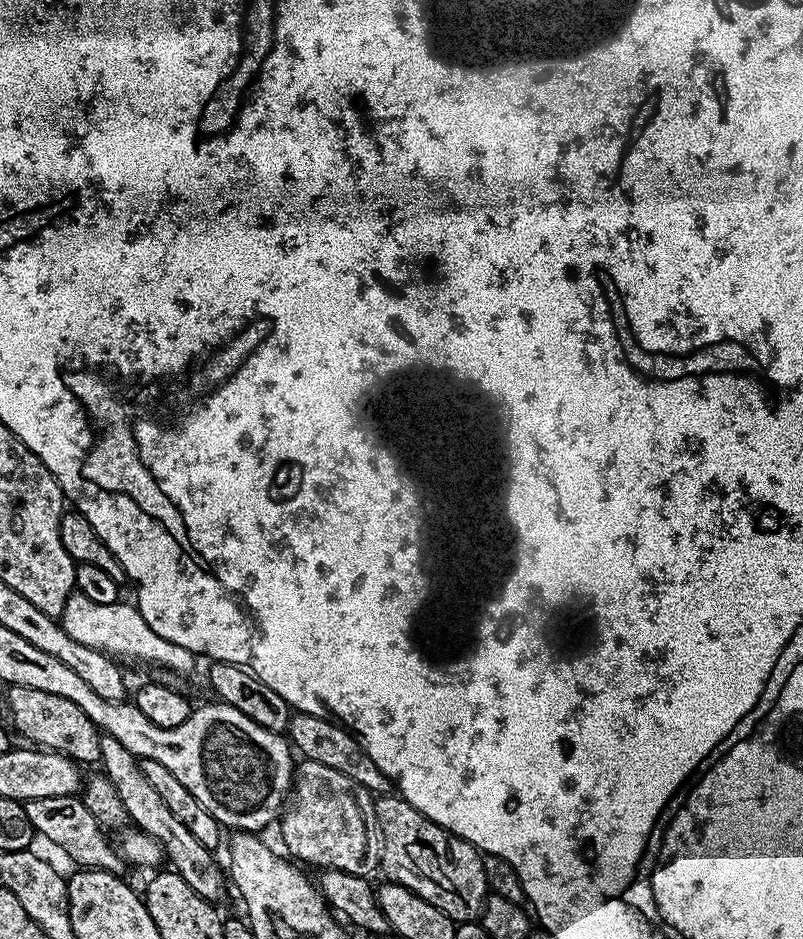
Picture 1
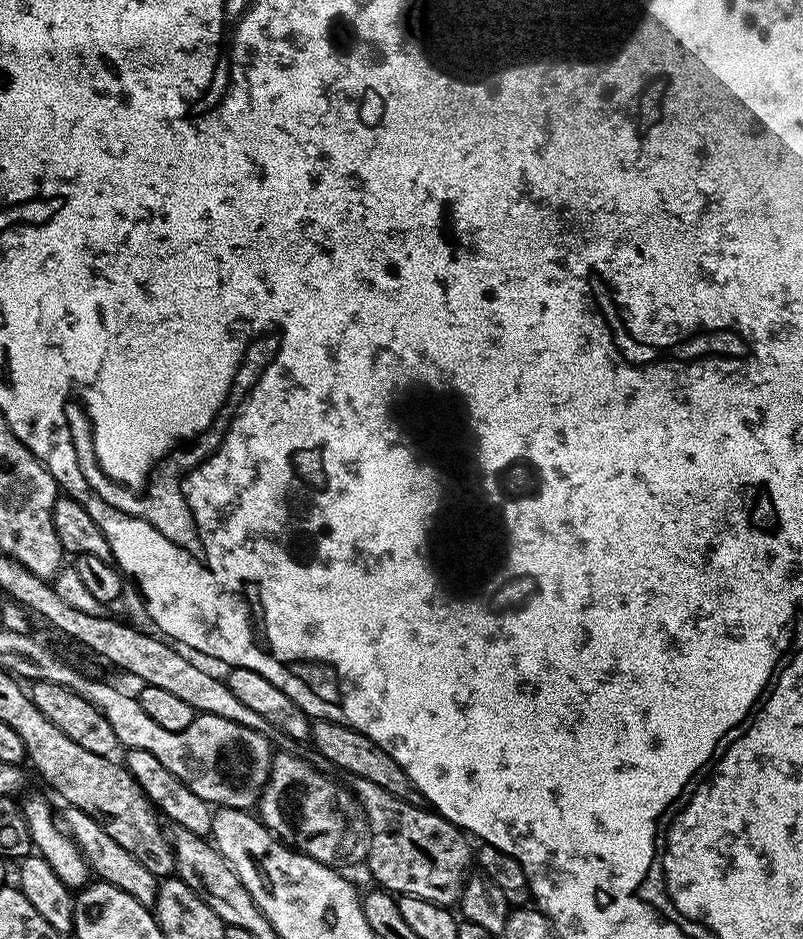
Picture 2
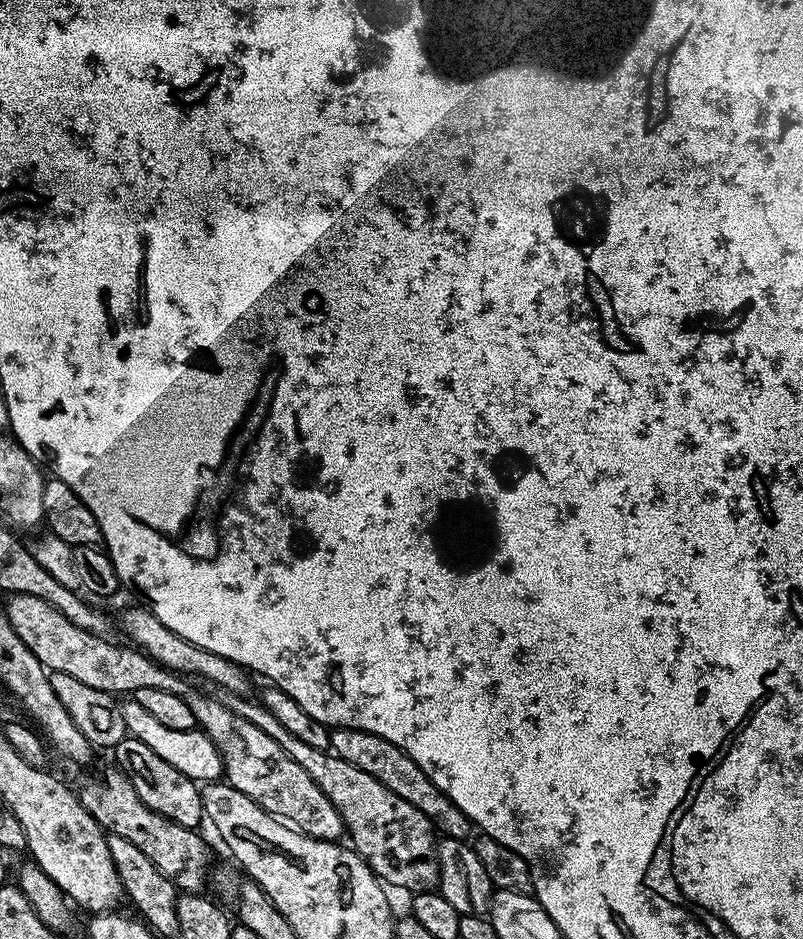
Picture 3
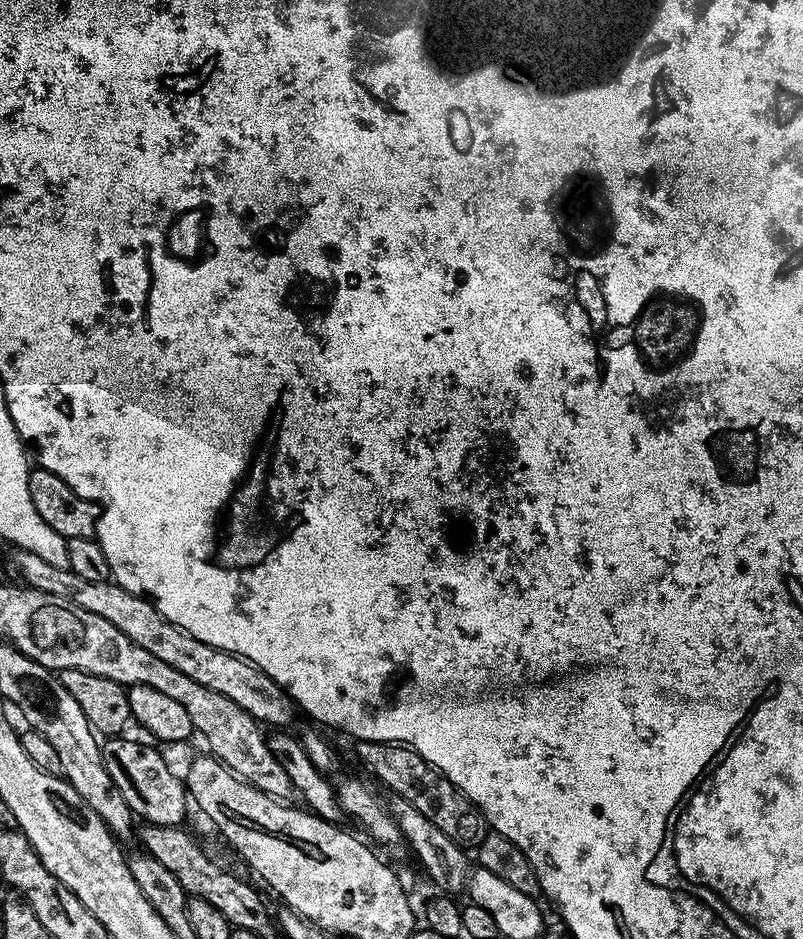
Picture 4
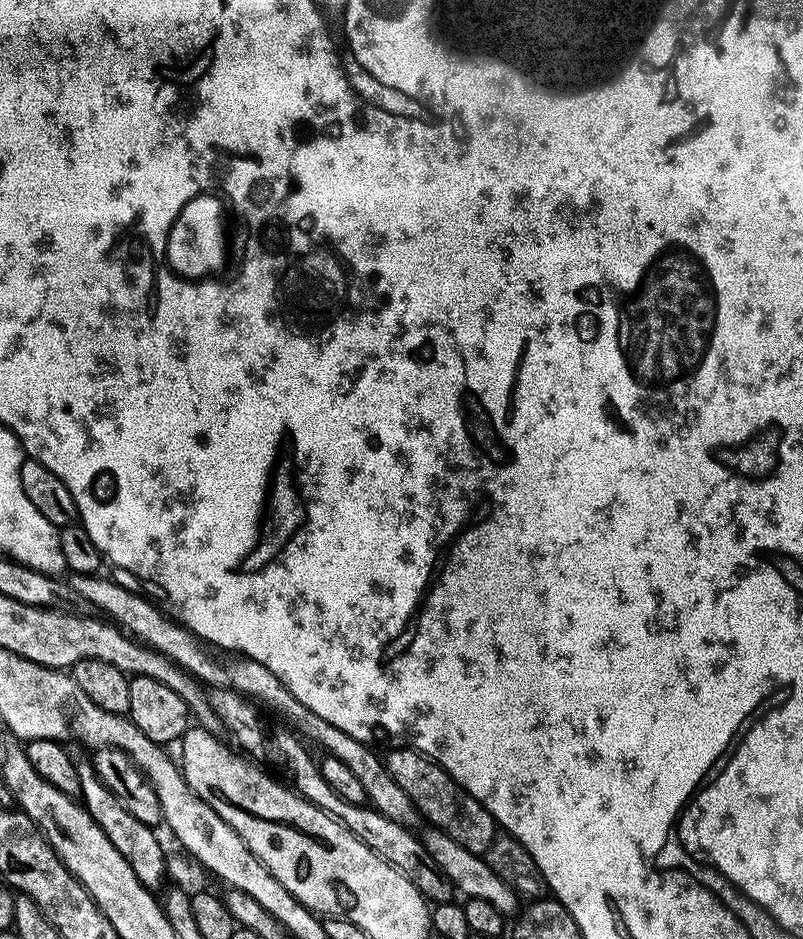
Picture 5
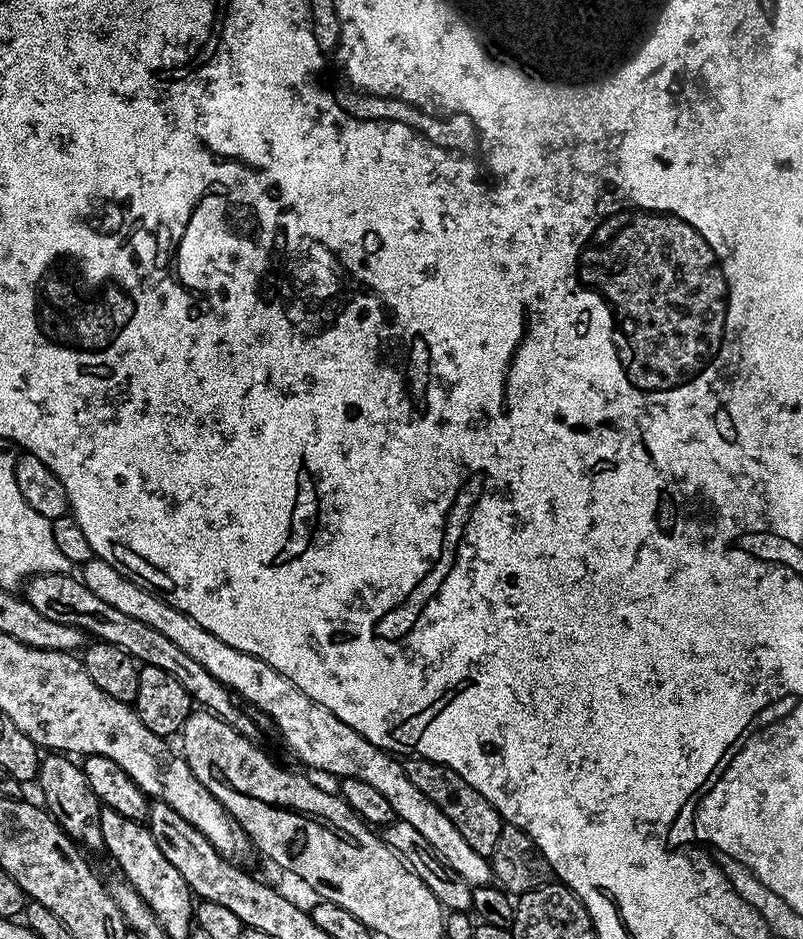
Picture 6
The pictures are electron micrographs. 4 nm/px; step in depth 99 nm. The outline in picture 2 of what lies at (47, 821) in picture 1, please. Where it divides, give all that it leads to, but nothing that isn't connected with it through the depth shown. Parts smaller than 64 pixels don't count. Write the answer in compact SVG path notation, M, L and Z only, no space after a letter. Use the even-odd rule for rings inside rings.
M71 806L63 810L65 812L64 820L62 816L62 827L71 836L72 841L79 846L91 875L97 881L118 886L118 890L130 894L130 898L151 909L156 903L160 880L154 874L150 874L150 870L146 870L146 866L142 866L142 862L138 862L134 854L129 854L123 846L118 846L118 842L114 842L114 838L110 838L110 834L106 834L106 830L102 830L102 826L98 826L98 822L90 818L90 814Z

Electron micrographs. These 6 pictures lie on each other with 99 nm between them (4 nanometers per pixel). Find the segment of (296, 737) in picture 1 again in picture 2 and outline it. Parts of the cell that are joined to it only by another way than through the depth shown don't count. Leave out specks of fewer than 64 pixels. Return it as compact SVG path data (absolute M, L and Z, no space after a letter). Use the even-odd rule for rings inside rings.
M313 719L310 744L316 747L315 755L326 758L333 769L341 768L342 771L348 772L349 777L366 778L368 781L376 783L377 786L382 786L382 790L390 790L390 794L411 804L421 803L420 793L412 787L412 783L406 778L406 774L400 769L398 762L394 762L394 758L390 758L390 754L386 754L386 750L382 750L382 746L378 746L370 738L366 738L366 734L353 728L347 728L344 724L333 720Z

